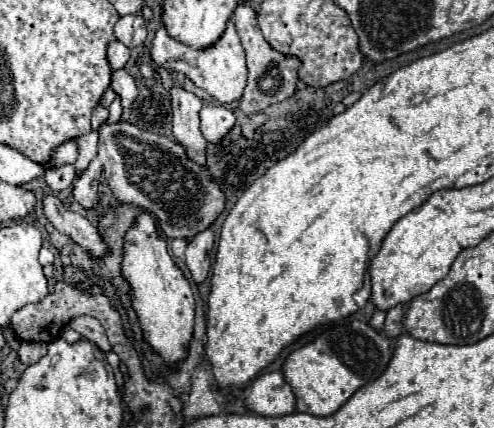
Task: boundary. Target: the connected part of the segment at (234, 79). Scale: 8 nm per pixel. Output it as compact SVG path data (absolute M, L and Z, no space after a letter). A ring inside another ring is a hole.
M231 20L227 22L227 30L219 38L219 42L211 48L205 48L205 50L193 50L185 44L179 44L177 40L167 36L165 28L159 28L153 42L151 42L149 56L155 62L155 66L183 72L191 82L195 82L199 88L209 92L211 98L215 98L221 104L231 104L231 102L235 102L243 96L243 90L245 90L245 84L247 84L245 52L243 52L243 46L239 42L239 36L237 36Z

